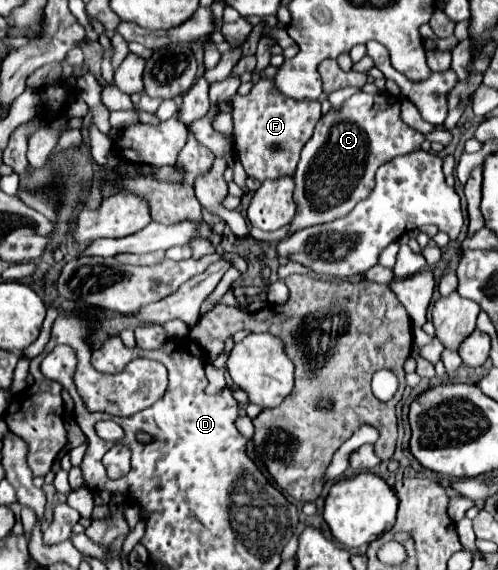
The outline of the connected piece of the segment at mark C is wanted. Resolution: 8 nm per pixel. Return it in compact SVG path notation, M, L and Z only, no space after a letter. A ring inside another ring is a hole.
M354 94L338 110L330 108L316 124L314 136L306 142L296 168L296 216L290 232L330 222L348 214L374 188L376 170L402 154L420 150L424 134L400 120L400 100L392 94Z

